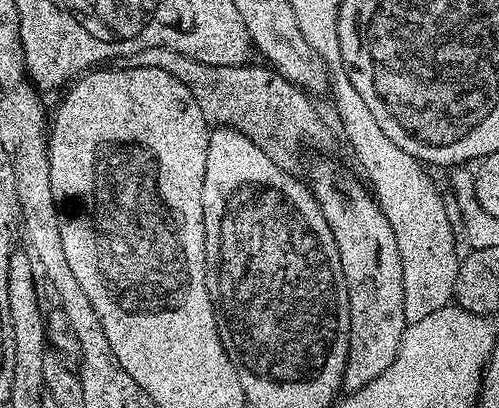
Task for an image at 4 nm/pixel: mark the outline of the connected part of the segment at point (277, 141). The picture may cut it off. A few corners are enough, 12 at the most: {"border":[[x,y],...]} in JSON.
{"border":[[174,48],[130,68],[182,80],[202,116],[283,170],[329,141],[309,95],[267,64],[211,66]]}

